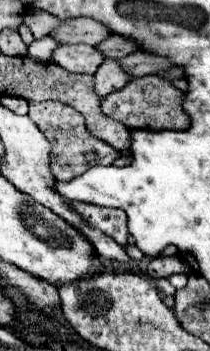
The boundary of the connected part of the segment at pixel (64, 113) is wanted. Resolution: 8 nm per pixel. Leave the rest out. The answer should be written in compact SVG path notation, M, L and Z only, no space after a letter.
M29 101L29 117L51 143L51 173L57 181L69 181L77 175L83 175L93 165L113 165L113 161L119 157L119 151L115 147L103 143L101 139L95 139L87 131L83 115L79 115L79 111L73 107L67 107L59 101Z

